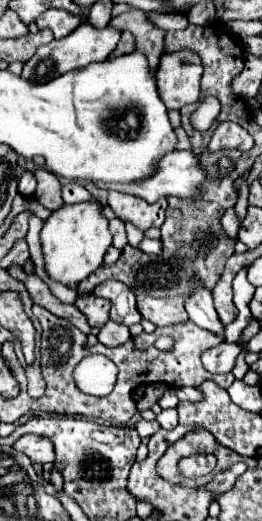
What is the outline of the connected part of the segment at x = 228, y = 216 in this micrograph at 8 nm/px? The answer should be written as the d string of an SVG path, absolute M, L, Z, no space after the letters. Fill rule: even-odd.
M227 209L225 213L223 213L223 219L221 219L221 225L223 225L223 229L227 231L227 235L229 237L237 237L237 229L239 229L239 217L235 215L235 209Z

